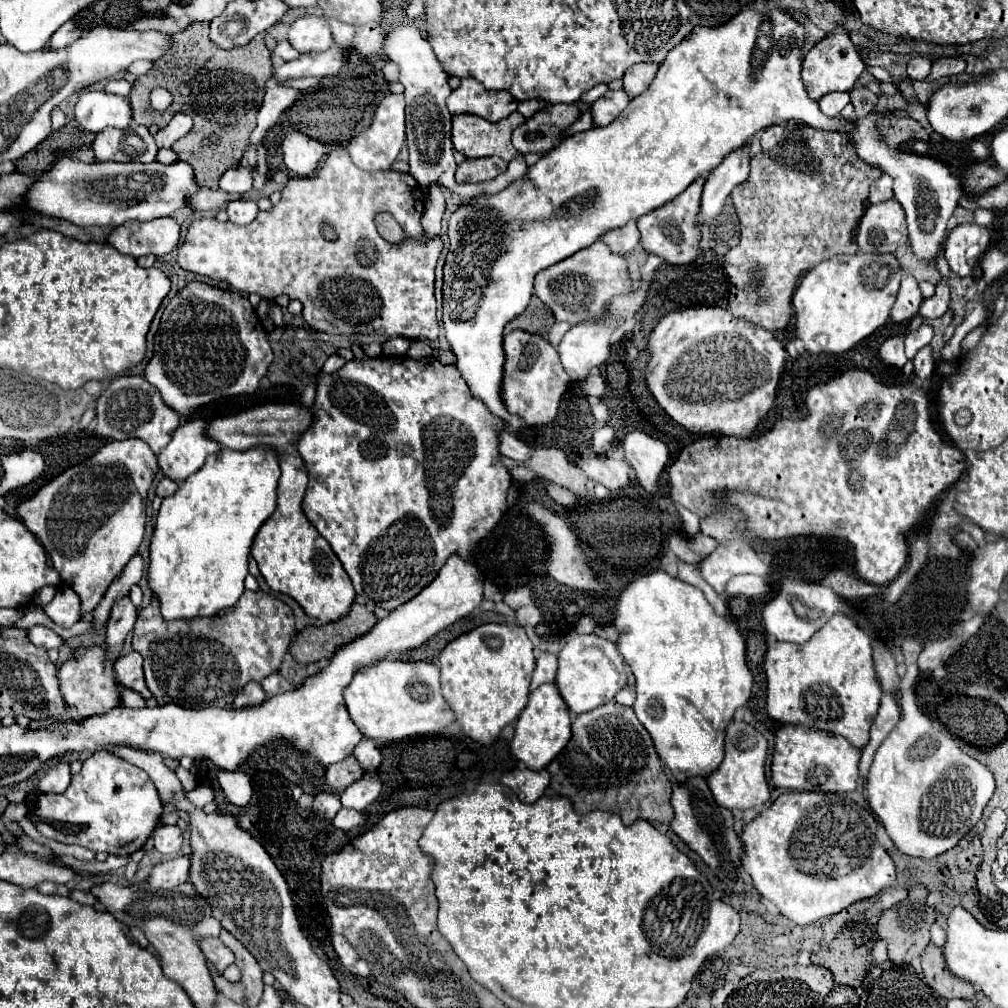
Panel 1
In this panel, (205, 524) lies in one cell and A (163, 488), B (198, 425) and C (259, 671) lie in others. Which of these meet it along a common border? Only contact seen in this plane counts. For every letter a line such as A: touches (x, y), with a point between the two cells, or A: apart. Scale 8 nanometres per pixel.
A: touches (174, 493)
B: touches (201, 466)
C: touches (194, 618)

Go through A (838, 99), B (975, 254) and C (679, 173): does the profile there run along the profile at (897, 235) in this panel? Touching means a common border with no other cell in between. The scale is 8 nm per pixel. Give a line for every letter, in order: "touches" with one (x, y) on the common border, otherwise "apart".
A: apart
B: apart
C: touches (905, 217)

